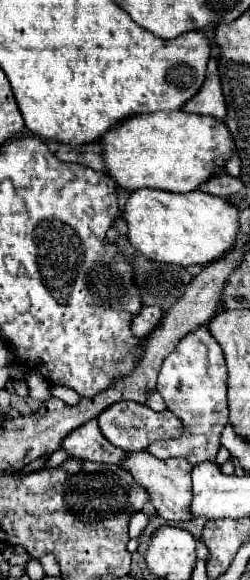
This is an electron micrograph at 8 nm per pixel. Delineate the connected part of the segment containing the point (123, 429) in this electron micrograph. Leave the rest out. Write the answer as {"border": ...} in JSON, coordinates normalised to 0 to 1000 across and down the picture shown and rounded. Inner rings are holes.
{"border":[[[468,693],[460,700],[436,700],[436,707],[396,714],[396,741],[404,748],[468,772],[516,776],[516,779],[564,779],[580,776],[604,762],[628,759],[676,759],[676,755],[716,755],[732,745],[724,724],[684,710],[612,710],[596,700],[548,697],[548,693]]]}

